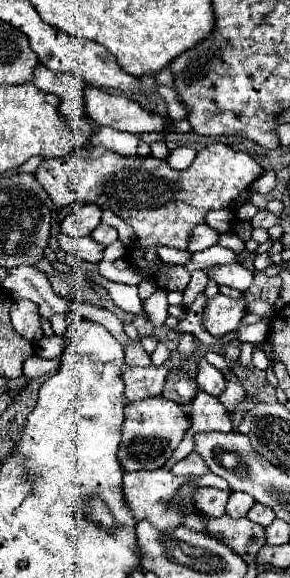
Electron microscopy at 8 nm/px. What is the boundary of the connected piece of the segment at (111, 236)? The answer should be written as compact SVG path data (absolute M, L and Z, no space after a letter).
M102 222L101 226L91 234L91 238L95 238L97 242L101 242L103 246L109 246L109 244L113 244L117 240L117 230L113 226Z

